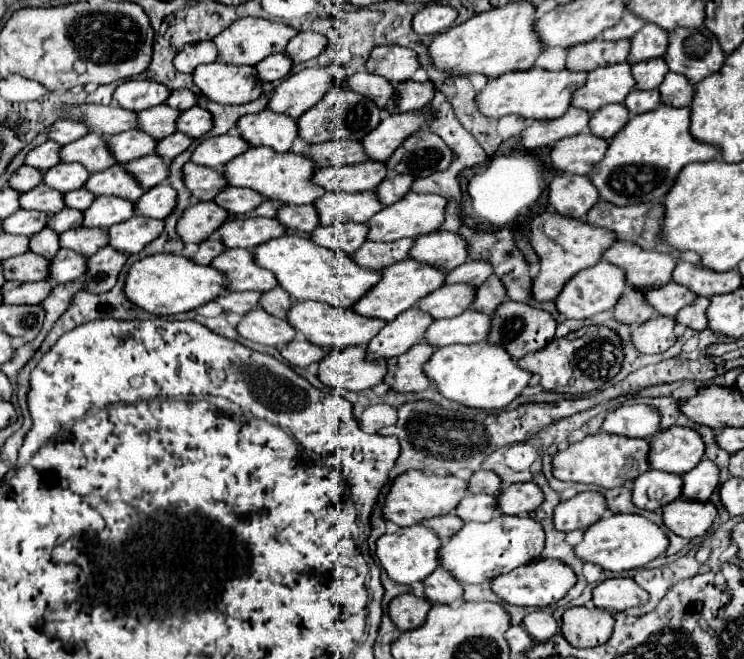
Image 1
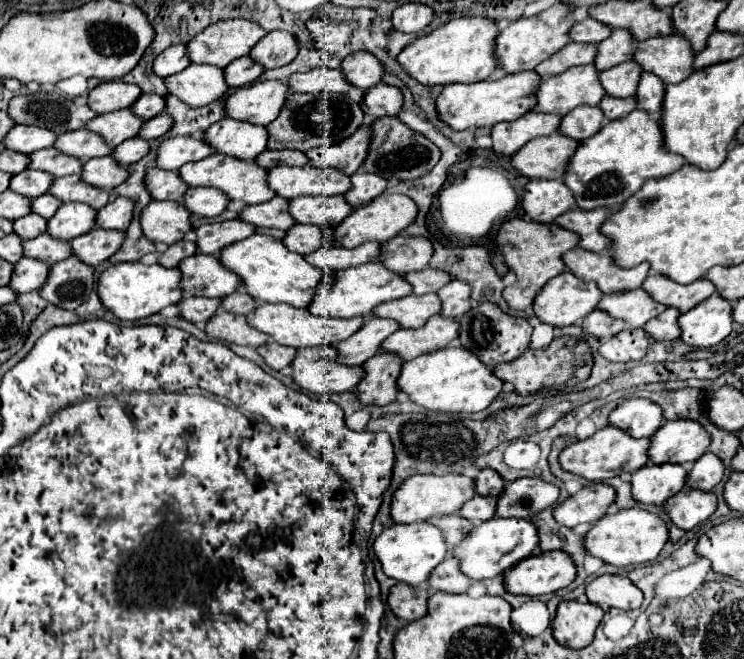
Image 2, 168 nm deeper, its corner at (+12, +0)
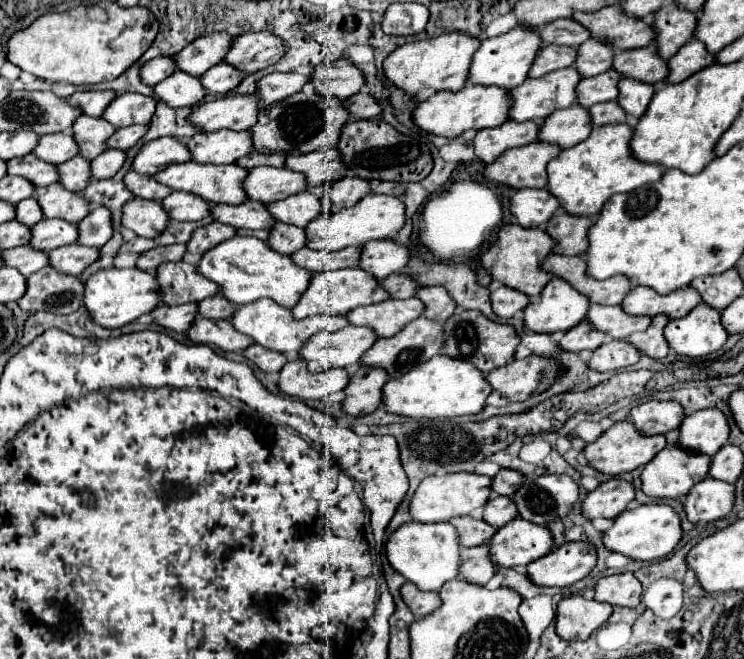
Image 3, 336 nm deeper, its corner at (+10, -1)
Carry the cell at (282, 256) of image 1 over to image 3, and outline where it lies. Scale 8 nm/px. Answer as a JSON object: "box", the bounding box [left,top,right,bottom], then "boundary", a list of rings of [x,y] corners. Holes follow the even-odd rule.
{"box":[198,235,312,309],"boundary":[[[236,235],[220,243],[218,247],[206,251],[198,269],[200,273],[204,273],[204,277],[222,285],[222,295],[236,305],[246,305],[260,297],[268,297],[292,309],[300,301],[302,293],[308,289],[308,283],[312,279],[312,273],[294,265],[290,255],[274,251],[256,237],[242,237],[242,235]]]}

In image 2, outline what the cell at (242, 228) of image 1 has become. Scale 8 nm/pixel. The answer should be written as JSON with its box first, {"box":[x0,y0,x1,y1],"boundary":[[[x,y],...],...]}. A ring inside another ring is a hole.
{"box":[196,220,254,254],"boundary":[[[242,220],[202,224],[200,228],[196,228],[196,246],[202,254],[218,254],[220,248],[244,240],[250,234],[254,234],[254,226]]]}

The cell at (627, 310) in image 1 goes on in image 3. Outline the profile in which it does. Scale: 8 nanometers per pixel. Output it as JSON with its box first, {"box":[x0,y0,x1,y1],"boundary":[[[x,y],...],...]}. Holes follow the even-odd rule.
{"box":[560,321,608,351],"boundary":[[[582,321],[560,339],[560,345],[566,351],[584,351],[584,349],[598,349],[606,339],[608,339],[606,333],[592,329],[588,321]]]}

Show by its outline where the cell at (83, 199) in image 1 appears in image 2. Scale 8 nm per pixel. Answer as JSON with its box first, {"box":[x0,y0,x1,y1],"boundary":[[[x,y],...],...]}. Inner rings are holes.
{"box":[30,194,60,218],"boundary":[[[44,194],[44,196],[40,196],[40,198],[34,198],[34,200],[30,202],[32,214],[46,216],[46,218],[50,218],[50,216],[58,210],[58,206],[60,206],[60,200],[56,200],[54,196],[48,196],[48,194]]]}

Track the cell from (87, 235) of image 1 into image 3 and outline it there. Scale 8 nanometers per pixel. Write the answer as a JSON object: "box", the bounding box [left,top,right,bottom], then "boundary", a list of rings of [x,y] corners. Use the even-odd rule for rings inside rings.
{"box":[2,245,50,277],"boundary":[[[22,245],[22,247],[2,251],[2,257],[4,257],[8,267],[20,269],[20,273],[26,277],[30,277],[32,273],[36,273],[38,269],[42,269],[50,263],[48,253],[44,253],[40,249],[32,249],[30,245]]]}

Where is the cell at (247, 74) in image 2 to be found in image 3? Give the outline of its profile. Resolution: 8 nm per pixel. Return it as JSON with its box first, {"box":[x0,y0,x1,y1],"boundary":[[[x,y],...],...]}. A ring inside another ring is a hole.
{"box":[200,61,244,95],"boundary":[[[224,61],[214,65],[214,69],[210,69],[208,73],[204,73],[200,77],[206,91],[208,93],[218,93],[218,95],[226,95],[232,89],[236,89],[242,79],[244,79],[244,75],[236,67],[224,63]]]}

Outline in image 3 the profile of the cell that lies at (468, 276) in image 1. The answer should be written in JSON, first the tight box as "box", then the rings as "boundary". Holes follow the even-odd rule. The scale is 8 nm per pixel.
{"box":[382,275,422,299],"boundary":[[[390,275],[382,281],[382,285],[386,287],[386,291],[394,297],[394,299],[408,299],[408,297],[414,297],[416,291],[422,287],[418,281],[414,281],[414,277],[410,275]]]}

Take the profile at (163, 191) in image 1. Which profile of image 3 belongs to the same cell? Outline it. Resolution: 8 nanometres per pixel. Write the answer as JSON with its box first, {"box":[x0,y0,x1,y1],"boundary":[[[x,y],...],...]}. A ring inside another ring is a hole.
{"box":[78,205,114,247],"boundary":[[[104,205],[96,207],[94,211],[90,211],[78,223],[78,229],[80,229],[80,237],[78,237],[78,243],[80,245],[102,247],[112,237],[112,233],[114,233],[110,209],[106,209]]]}

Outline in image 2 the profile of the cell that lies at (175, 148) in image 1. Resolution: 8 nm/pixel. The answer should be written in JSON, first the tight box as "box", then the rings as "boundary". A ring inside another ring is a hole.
{"box":[112,138,148,166],"boundary":[[[132,138],[132,140],[124,140],[122,144],[118,144],[114,150],[112,150],[112,158],[116,162],[120,162],[122,166],[128,166],[136,160],[140,160],[140,156],[144,156],[148,152],[148,142],[142,140],[142,138]]]}

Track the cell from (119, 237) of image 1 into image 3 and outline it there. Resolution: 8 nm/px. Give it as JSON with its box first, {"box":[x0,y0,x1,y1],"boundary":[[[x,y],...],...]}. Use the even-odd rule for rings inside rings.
{"box":[50,243,100,275],"boundary":[[[78,243],[50,251],[50,265],[70,275],[80,275],[88,265],[92,265],[98,259],[100,259],[100,249],[92,249]]]}

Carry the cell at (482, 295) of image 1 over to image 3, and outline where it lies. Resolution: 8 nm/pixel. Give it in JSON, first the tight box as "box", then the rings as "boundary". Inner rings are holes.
{"box":[416,285,456,323],"boundary":[[[436,285],[436,287],[422,287],[416,293],[416,297],[424,301],[424,305],[426,305],[426,315],[424,317],[428,317],[428,319],[444,323],[456,311],[456,301],[440,285]]]}

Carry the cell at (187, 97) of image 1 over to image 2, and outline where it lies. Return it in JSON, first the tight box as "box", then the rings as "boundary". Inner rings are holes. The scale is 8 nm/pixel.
{"box":[130,94,164,120],"boundary":[[[142,94],[136,100],[136,104],[130,106],[130,110],[136,116],[140,116],[142,120],[148,120],[148,118],[152,118],[152,116],[156,116],[164,110],[164,98],[158,96],[158,94]]]}

